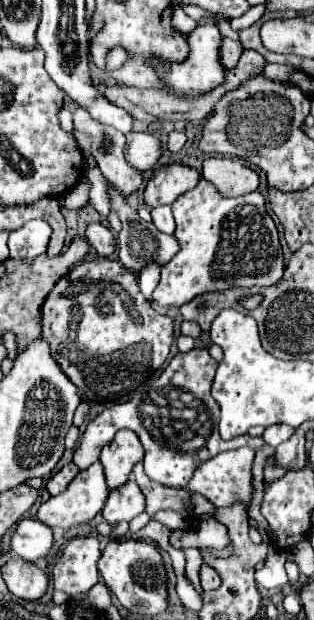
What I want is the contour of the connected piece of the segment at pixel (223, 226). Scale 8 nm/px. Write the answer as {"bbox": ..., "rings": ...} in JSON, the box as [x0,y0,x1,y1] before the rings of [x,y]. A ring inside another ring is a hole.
{"bbox":[153,179,285,307],"rings":[[[201,179],[195,189],[183,193],[171,207],[181,251],[161,269],[161,281],[153,291],[157,305],[179,307],[205,291],[273,285],[281,279],[285,267],[283,251],[259,191],[225,199],[211,183]]]}

